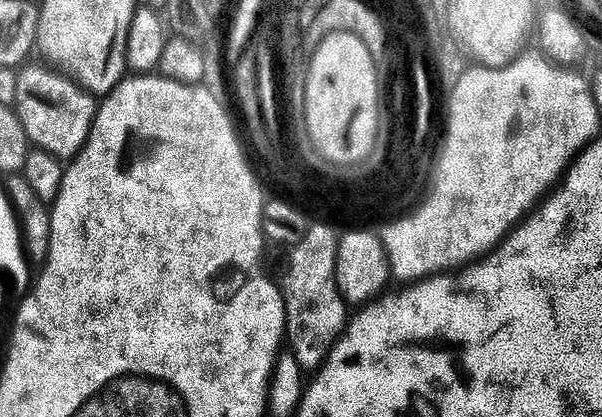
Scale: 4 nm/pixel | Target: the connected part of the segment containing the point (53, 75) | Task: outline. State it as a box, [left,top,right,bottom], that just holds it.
[16,65,96,161]

